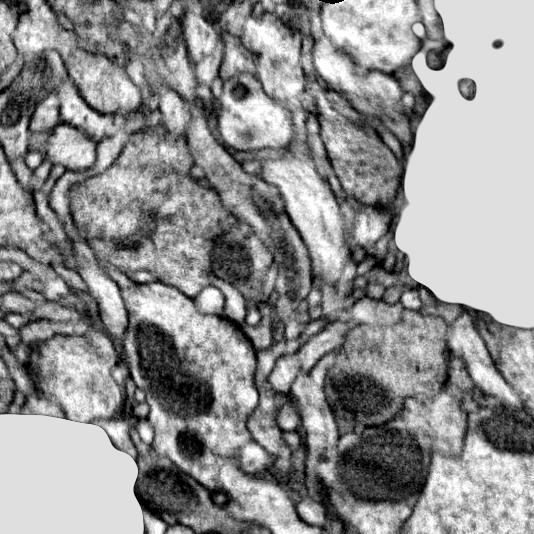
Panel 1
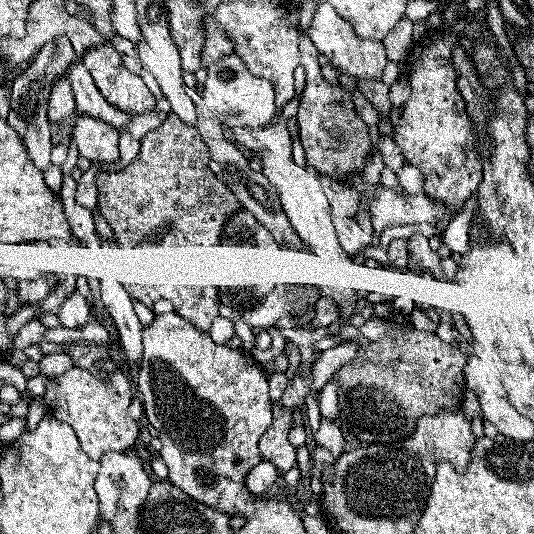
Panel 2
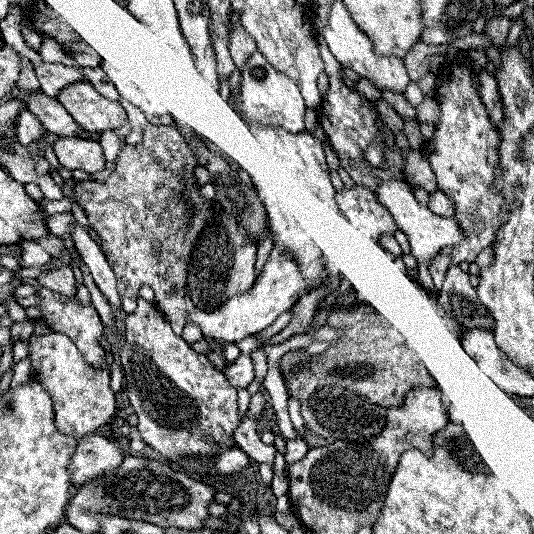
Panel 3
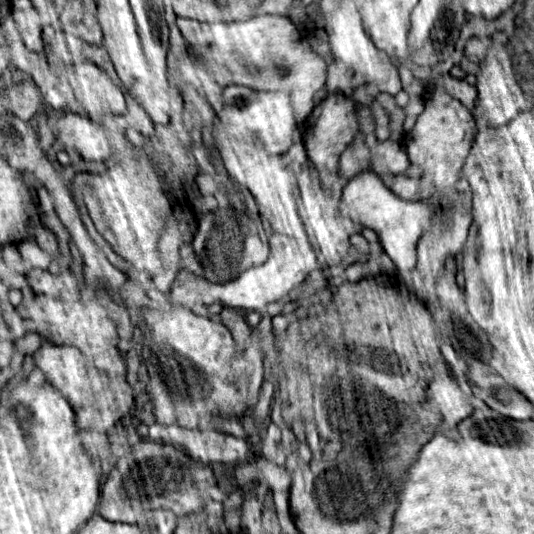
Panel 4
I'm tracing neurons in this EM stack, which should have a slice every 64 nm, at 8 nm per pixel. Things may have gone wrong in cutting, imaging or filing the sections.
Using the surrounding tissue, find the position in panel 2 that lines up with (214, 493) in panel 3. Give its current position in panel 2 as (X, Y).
(231, 518)

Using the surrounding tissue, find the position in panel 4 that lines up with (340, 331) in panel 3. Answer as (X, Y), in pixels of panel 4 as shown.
(353, 305)

